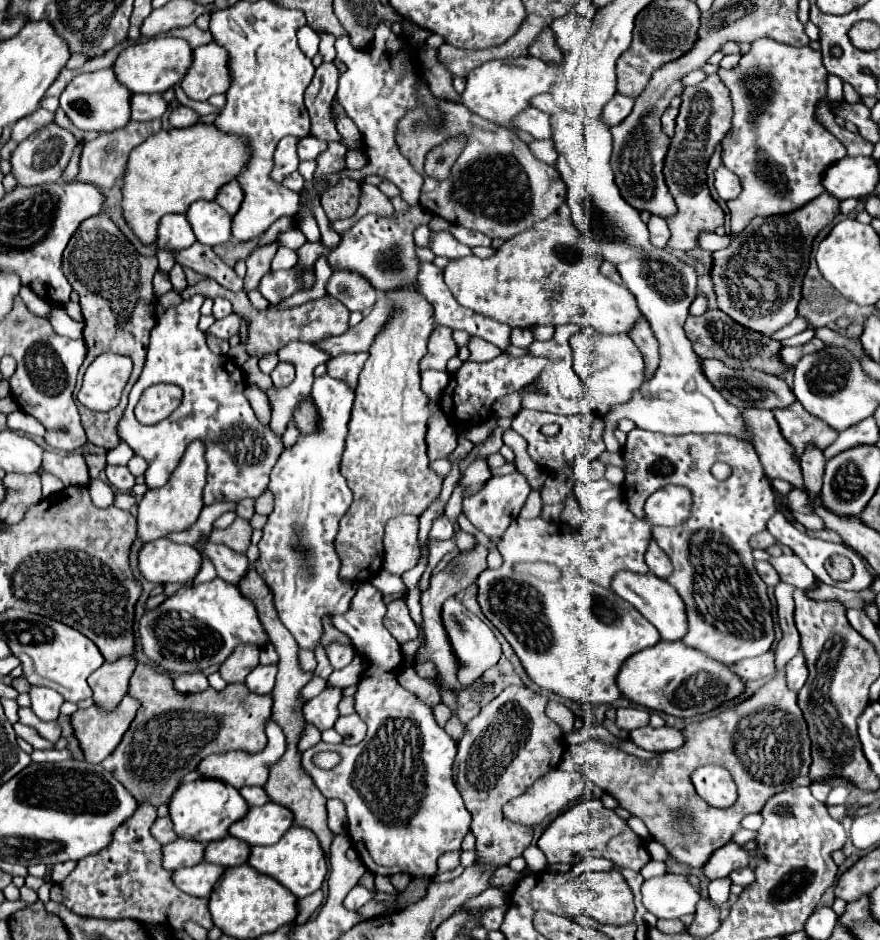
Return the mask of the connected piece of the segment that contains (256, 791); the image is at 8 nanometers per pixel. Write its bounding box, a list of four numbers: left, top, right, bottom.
[240,786,268,806]

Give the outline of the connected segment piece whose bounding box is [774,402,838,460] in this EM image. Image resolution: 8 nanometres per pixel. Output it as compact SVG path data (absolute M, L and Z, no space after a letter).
M798 402L790 404L788 408L776 408L774 418L778 420L782 436L794 448L794 460L800 460L804 448L808 446L818 446L820 450L828 448L838 436L834 428L808 414Z

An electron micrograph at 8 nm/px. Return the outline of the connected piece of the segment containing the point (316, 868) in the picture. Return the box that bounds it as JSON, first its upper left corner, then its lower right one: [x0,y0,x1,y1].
[248,826,328,898]

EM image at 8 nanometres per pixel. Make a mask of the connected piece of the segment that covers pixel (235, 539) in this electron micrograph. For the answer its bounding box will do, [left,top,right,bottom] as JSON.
[210,518,252,554]

